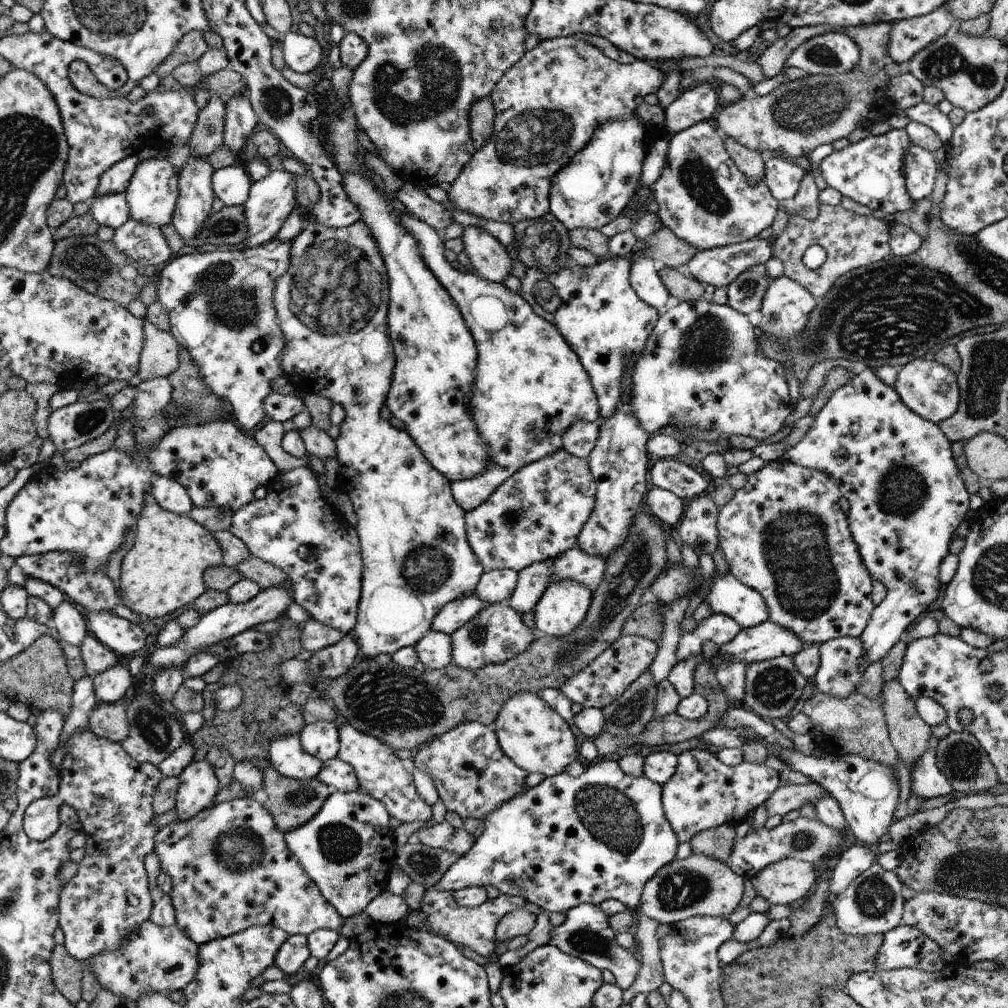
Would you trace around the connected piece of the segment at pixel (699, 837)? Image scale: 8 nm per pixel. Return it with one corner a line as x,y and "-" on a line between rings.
724,824
716,829
707,829
696,834
690,845
693,854
705,855
720,863
726,863
736,844
735,829

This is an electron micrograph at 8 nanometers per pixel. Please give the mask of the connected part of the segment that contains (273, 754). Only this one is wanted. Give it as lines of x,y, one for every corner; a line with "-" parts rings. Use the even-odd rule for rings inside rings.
299,734
273,739
268,747
269,762
284,777
311,780
321,773
324,763
307,754
301,746

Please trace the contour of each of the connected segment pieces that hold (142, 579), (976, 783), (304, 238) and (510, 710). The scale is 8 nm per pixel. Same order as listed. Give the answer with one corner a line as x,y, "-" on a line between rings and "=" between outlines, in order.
147,495
136,524
134,546
122,560
121,602
142,618
164,618
193,604
207,590
204,572
224,562
224,552
214,534
186,514
175,514
=
952,731
948,736
939,740
936,757
940,771
946,776
957,796
975,794
982,790
988,791
999,783
995,767
991,764
988,754
977,739
968,732
=
312,220
300,235
291,242
292,257
290,258
289,270
278,280
274,294
275,307
280,320
281,330
285,334
287,346
283,351
282,366
284,375
297,391
308,394
320,395
329,399
333,405
340,404
345,411
345,418
339,426
339,436
336,439
337,460
340,463
340,474
338,476
340,485
347,487
347,495
352,501
354,512
358,517
356,528
358,539
361,544
361,560
364,563
364,577
361,586
360,608
357,610
357,625
352,631
352,636
359,647
361,656
375,658
378,654
394,655
398,650
405,647
414,647
430,630
434,618
441,609
455,599
475,595
475,589
479,579
485,572
482,564
476,559
467,540
465,524
465,511
454,501
451,492
451,483
439,474
422,455
414,440
405,430
395,422
388,422
380,415
380,410
385,406
387,395
391,386
391,379
395,368
395,353
392,342
387,332
387,313
389,310
389,285
385,266
373,235
369,227
359,221
348,227
332,229
322,227
=
519,691
508,698
492,727
503,754
528,774
539,772
546,777
552,777
565,773
566,766
574,763
580,756
570,722
563,720
536,693

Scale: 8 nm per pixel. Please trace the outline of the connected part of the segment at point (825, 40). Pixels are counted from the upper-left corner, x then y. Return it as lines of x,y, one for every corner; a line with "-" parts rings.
829,32
817,35
800,44
788,58
786,66
792,66
803,70
808,75
836,75
852,71
859,65
858,46
843,33

